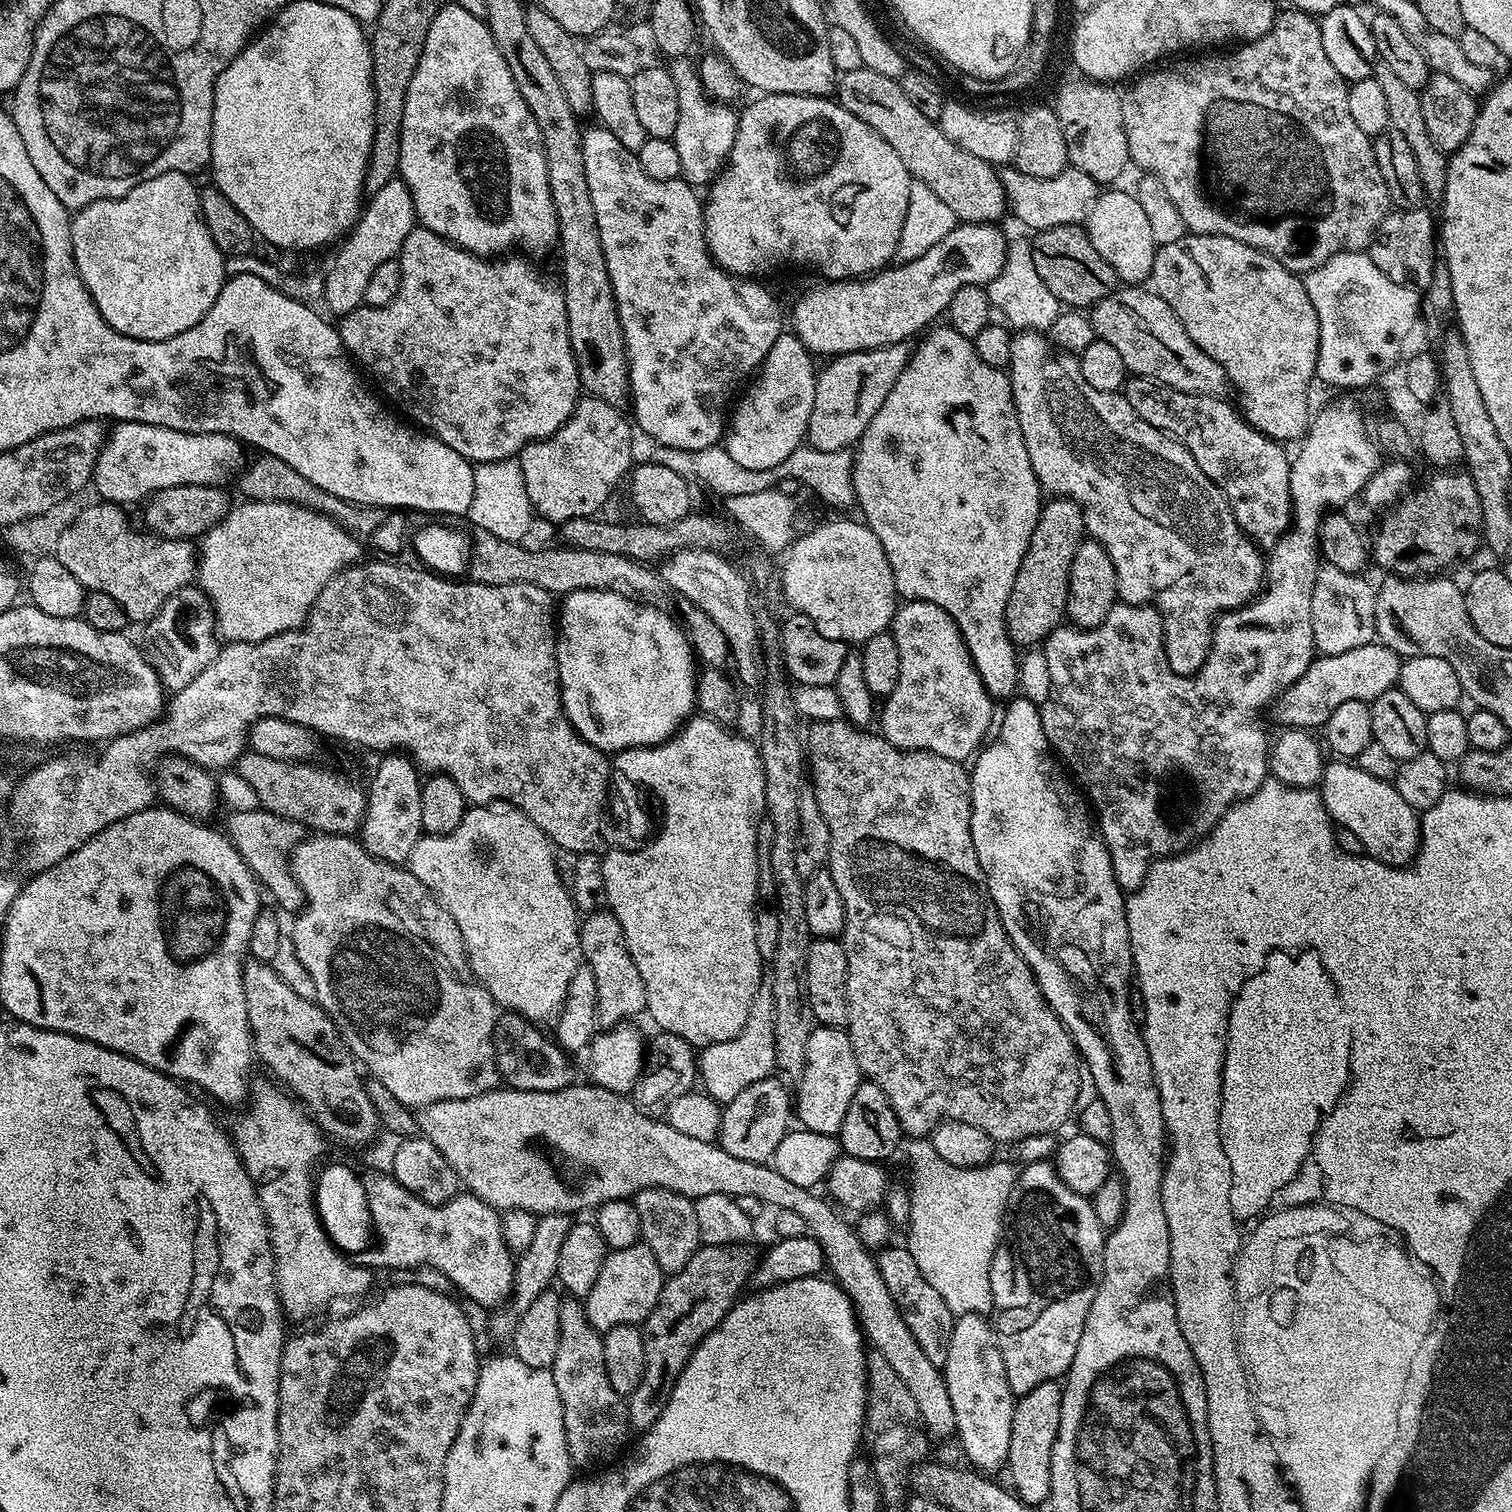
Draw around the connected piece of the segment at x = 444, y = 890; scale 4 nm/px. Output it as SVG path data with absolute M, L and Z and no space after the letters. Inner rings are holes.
M496 800L492 804L477 804L469 807L464 813L462 822L458 822L458 826L454 826L454 830L450 830L450 834L445 836L421 835L420 840L414 842L414 850L410 850L410 858L406 865L408 871L414 874L414 878L418 878L418 882L422 882L422 886L426 886L432 892L438 903L450 914L450 918L454 918L454 922L458 922L458 930L462 930L464 953L468 956L468 966L472 970L473 977L479 980L480 985L492 995L492 999L501 1009L517 1012L522 1019L529 1020L537 1026L555 1025L558 1014L564 1005L570 978L574 978L574 970L578 970L578 966L582 962L580 955L581 921L578 919L578 911L576 905L573 904L569 885L566 883L565 877L563 880L559 870L556 869L555 854L557 855L552 841L548 839L542 829L534 826L534 822L530 822L530 818L526 818L526 814L522 814L522 810L518 810L512 804L505 804L503 800Z

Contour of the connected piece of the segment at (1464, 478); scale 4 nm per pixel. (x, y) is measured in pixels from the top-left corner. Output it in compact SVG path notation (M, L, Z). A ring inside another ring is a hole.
M1436 470L1433 471L1433 476L1425 482L1421 488L1413 487L1411 490L1404 493L1395 504L1391 505L1387 509L1388 512L1380 520L1380 525L1376 528L1376 533L1370 536L1370 556L1380 568L1385 568L1383 571L1385 573L1391 574L1393 576L1407 576L1409 578L1431 578L1437 574L1447 573L1447 568L1452 568L1455 566L1459 560L1468 560L1472 555L1475 554L1479 548L1482 548L1482 529L1484 526L1484 518L1482 516L1482 506L1480 505L1480 498L1478 496L1478 490L1474 482L1472 481L1472 475L1467 470L1461 470L1461 472L1456 472L1460 470Z

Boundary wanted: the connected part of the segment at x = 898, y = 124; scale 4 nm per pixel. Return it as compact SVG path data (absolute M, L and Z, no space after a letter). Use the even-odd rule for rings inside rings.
M865 67L850 70L839 77L834 96L843 108L850 110L850 114L862 118L862 122L866 122L875 132L882 134L886 142L890 142L891 148L897 152L898 158L902 158L902 166L906 166L912 179L930 186L930 190L934 190L934 194L938 194L938 198L946 202L946 207L956 215L959 223L996 224L1003 218L1004 212L1006 216L1009 211L1008 199L997 169L982 158L974 158L974 154L962 150L962 146L954 146L954 142L950 142L950 138L942 134L939 123L926 118L926 114L922 114L922 110L918 110L918 106L914 106L914 102L906 98L899 79L891 80L886 78L886 74L877 74L875 70Z

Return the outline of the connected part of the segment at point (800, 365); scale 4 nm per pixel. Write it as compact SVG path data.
M791 330L781 331L774 346L770 346L758 375L747 385L748 393L735 401L736 409L733 412L731 409L726 424L722 445L739 465L749 470L768 470L805 443L818 375L817 365L812 365L812 360L813 353Z

